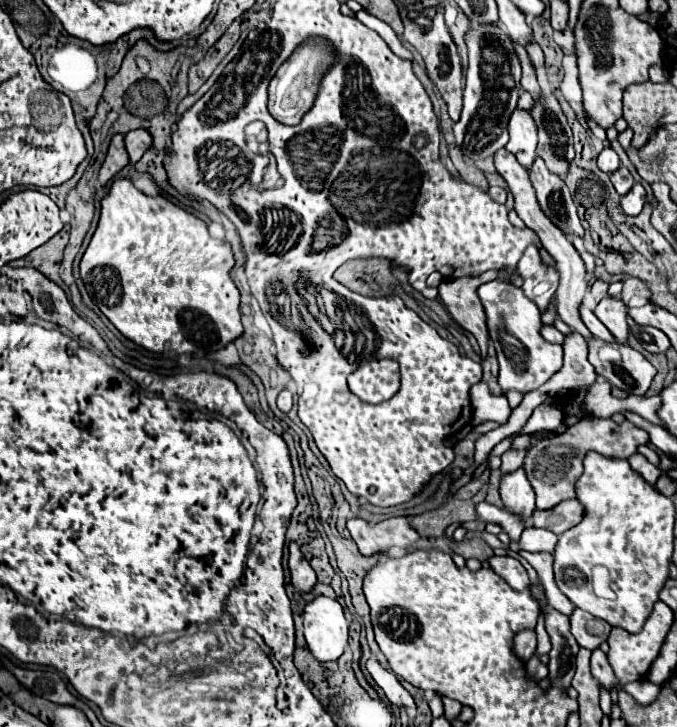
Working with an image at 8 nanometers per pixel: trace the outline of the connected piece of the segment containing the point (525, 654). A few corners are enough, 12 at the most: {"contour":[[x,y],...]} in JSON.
{"contour":[[525,629],[515,637],[517,655],[527,661],[537,649],[537,635]]}

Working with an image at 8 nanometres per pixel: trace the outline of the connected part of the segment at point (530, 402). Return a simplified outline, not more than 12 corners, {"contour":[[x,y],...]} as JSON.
{"contour":[[565,337],[563,367],[517,409],[533,411],[559,389],[595,383],[583,337]]}

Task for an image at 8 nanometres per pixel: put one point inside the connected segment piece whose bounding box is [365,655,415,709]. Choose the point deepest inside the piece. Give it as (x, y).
(396, 693)

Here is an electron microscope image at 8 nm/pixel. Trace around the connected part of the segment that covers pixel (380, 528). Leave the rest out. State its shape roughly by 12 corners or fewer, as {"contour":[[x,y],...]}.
{"contour":[[405,517],[347,529],[361,555],[381,549],[411,551],[419,539]]}

